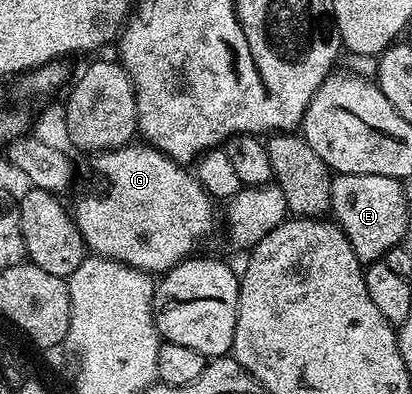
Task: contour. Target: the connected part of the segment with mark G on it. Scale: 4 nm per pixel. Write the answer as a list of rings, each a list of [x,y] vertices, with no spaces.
[[[129,143],[123,145],[120,149],[101,152],[99,156],[97,156],[100,158],[96,161],[96,169],[104,176],[104,181],[108,184],[108,190],[106,190],[105,193],[98,194],[97,197],[82,198],[81,201],[77,203],[76,209],[74,208],[74,220],[84,240],[85,246],[87,246],[95,256],[109,257],[111,261],[121,261],[122,264],[129,265],[135,269],[141,269],[143,273],[149,275],[163,275],[167,273],[169,269],[179,265],[181,261],[186,261],[189,257],[193,256],[193,254],[199,250],[196,248],[211,235],[212,228],[216,225],[216,209],[212,206],[214,197],[191,172],[188,174],[187,171],[184,170],[187,168],[185,168],[181,162],[170,160],[165,153],[159,153],[153,145],[147,143],[136,144],[137,143]]]

